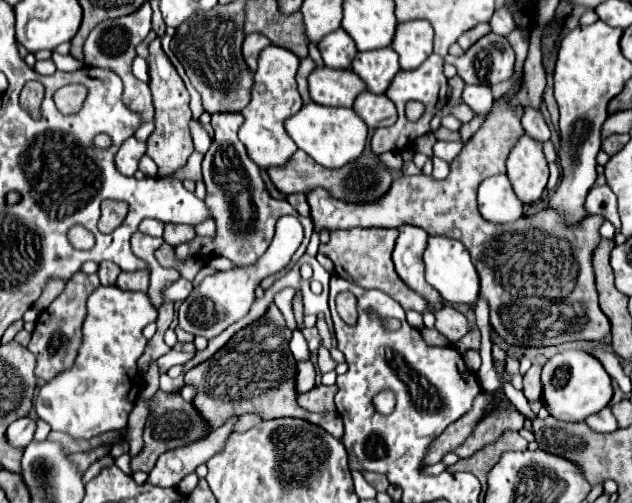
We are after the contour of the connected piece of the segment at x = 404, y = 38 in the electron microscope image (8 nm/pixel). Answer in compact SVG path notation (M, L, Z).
M428 21L398 23L392 39L392 49L400 55L400 67L404 71L420 67L432 53L432 25Z

